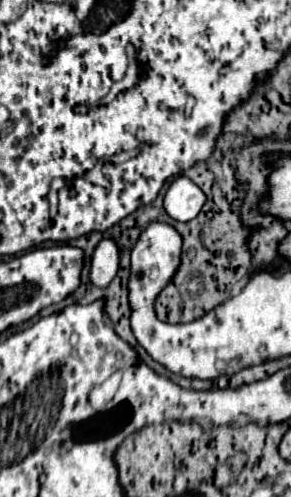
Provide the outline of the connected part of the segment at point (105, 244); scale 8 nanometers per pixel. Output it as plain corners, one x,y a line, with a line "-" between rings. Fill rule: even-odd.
104,238
96,250
94,250
94,256
91,258
90,266
90,280
94,286
98,288
106,287
107,285
100,286
98,282
105,281
104,278
108,277
108,284
112,282
112,278
116,276
118,272
118,254
120,254
120,248
114,240
110,238

